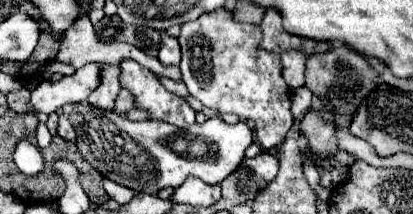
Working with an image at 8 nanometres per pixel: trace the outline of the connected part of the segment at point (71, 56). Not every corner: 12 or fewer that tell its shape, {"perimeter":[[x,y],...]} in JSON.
{"perimeter":[[80,16],[64,32],[58,62],[140,62],[158,76],[180,82],[178,66],[162,66],[140,50],[96,38],[90,18]]}

